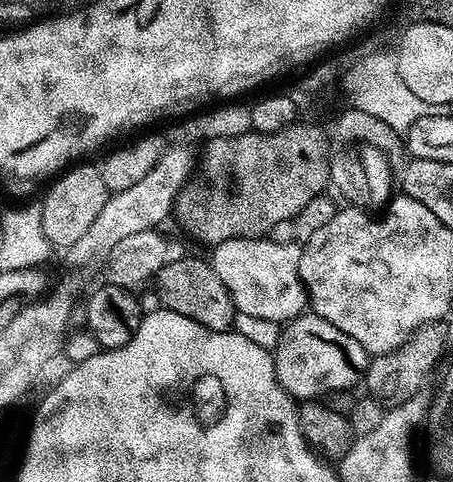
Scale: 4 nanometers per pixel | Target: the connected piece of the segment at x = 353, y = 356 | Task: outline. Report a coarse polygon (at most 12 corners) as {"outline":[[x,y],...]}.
{"outline":[[312,311],[285,322],[272,356],[295,399],[353,390],[371,359]]}

